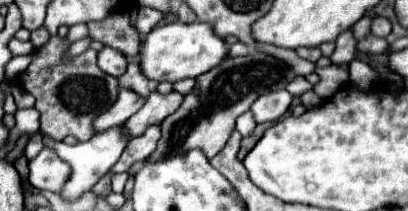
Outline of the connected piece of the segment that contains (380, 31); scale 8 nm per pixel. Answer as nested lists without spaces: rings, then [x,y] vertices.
[[[375,17],[371,23],[371,31],[377,37],[387,37],[391,33],[391,21],[387,17]]]

